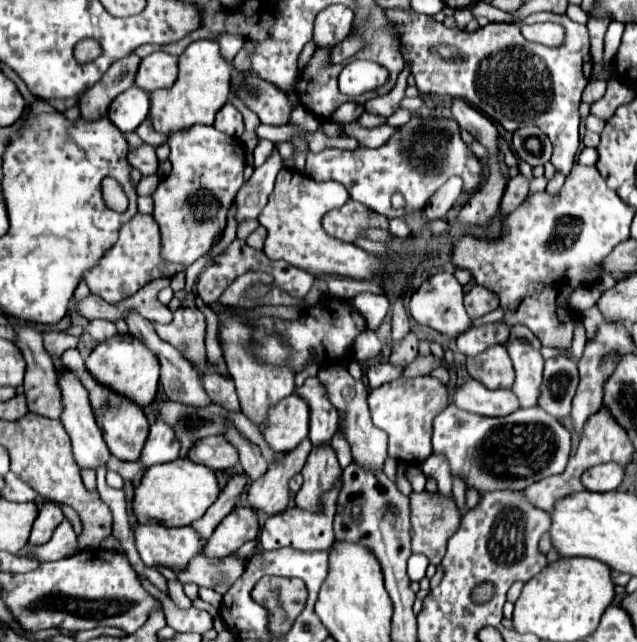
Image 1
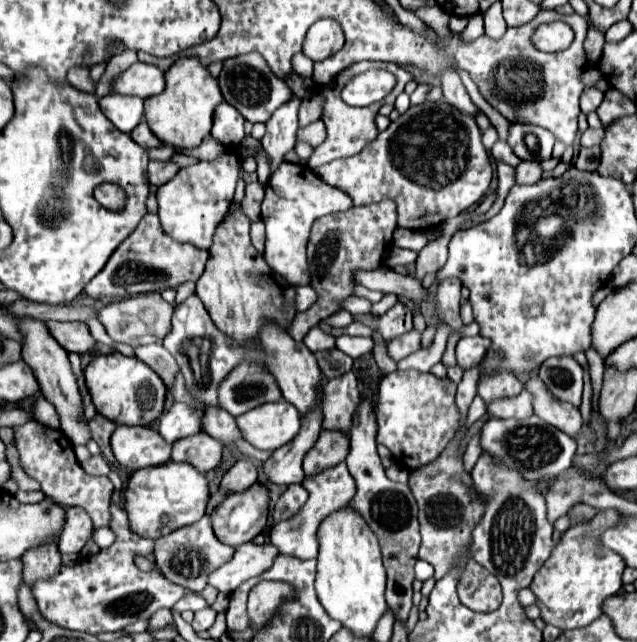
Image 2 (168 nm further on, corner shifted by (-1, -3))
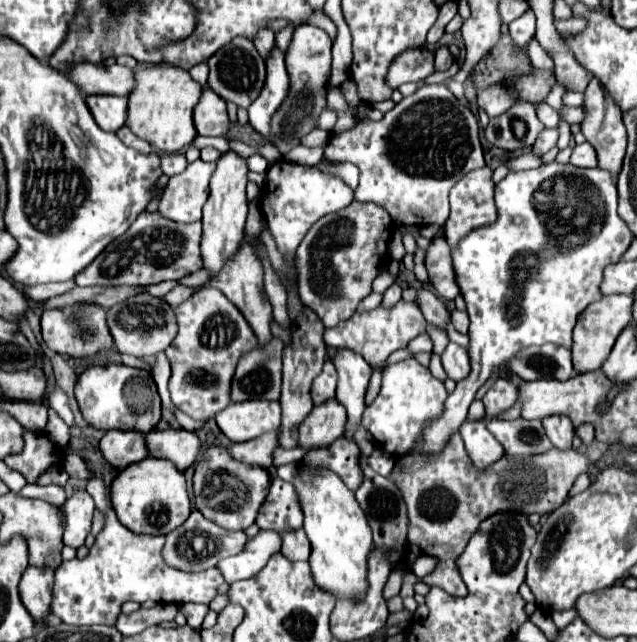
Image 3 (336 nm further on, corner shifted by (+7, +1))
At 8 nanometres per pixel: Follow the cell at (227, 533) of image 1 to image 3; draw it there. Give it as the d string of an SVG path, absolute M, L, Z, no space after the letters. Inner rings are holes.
M211 446L203 458L195 466L193 476L193 494L195 494L195 508L211 522L225 530L245 530L249 528L269 492L269 472L259 466L245 466L231 458L227 448Z

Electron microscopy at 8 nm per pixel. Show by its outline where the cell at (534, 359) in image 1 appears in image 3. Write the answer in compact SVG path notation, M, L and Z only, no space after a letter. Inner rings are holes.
M553 414L553 416L545 416L541 422L543 422L545 432L547 432L547 436L551 438L551 442L553 442L555 448L559 448L559 450L571 448L573 422L571 422L567 416Z

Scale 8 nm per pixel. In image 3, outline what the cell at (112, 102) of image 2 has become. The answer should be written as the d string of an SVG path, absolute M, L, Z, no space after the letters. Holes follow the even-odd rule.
M87 96L85 102L95 122L107 132L117 132L127 120L129 100L125 96Z

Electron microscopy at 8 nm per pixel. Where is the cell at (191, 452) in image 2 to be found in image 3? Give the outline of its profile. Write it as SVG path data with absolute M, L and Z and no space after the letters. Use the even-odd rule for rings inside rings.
M169 428L169 430L151 430L147 434L149 454L155 458L171 460L179 470L187 470L191 464L197 462L201 440L195 432L183 428Z

